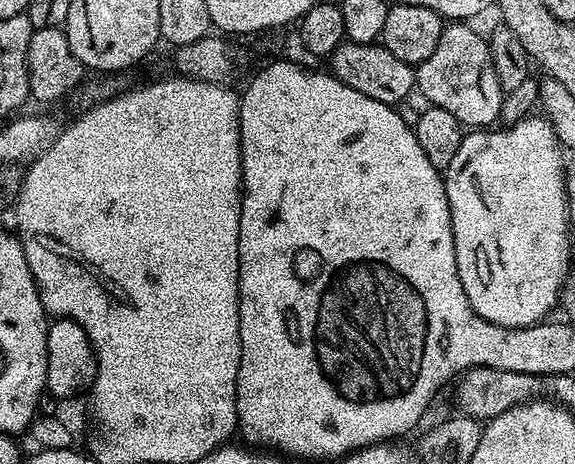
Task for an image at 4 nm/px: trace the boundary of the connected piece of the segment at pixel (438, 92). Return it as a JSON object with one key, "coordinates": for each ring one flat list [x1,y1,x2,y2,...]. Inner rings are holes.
{"coordinates":[[468,24,445,25,438,48,426,61,415,67,415,89,428,104,445,109,468,128,488,128,497,121,500,102,505,96,492,67,485,35,471,30],[493,121,493,122,492,122]]}

